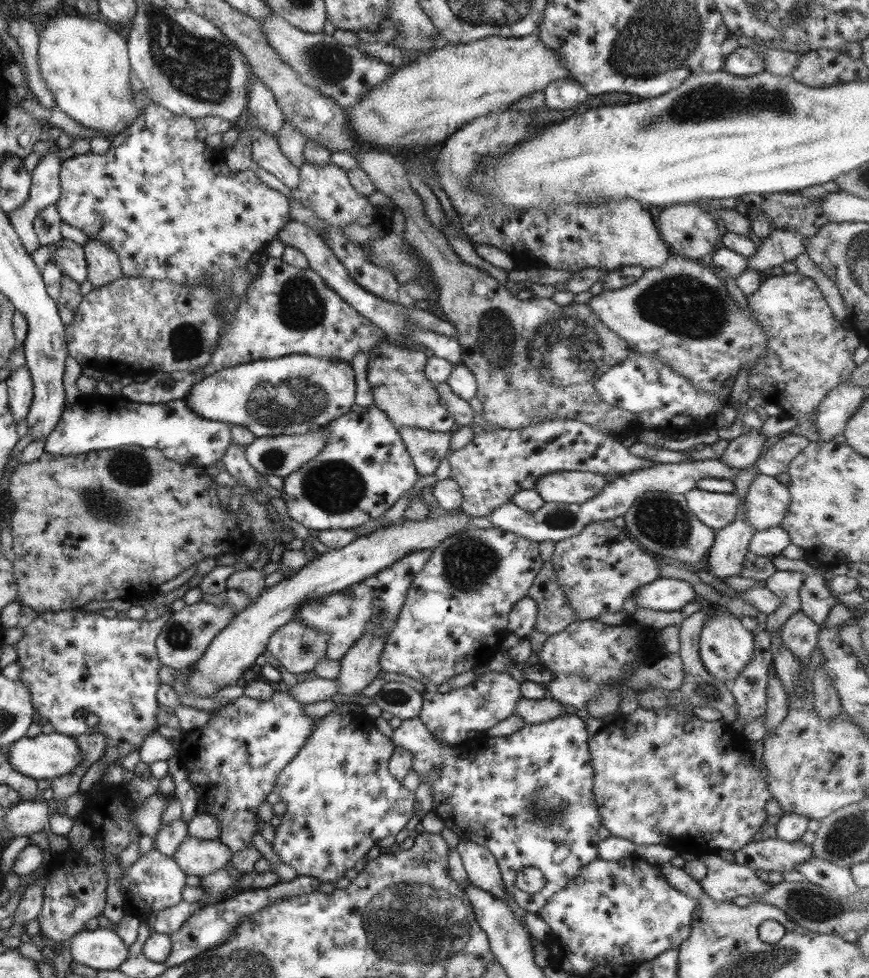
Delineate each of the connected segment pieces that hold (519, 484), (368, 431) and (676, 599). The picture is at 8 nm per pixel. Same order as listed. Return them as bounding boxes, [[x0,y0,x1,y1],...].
[[445,419,653,517],[280,405,418,530],[634,577,696,612]]

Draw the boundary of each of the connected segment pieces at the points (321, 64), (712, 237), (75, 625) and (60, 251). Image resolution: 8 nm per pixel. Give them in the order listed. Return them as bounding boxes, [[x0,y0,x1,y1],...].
[[256,12,395,108],[657,203,719,262],[14,609,172,764],[49,237,86,285]]

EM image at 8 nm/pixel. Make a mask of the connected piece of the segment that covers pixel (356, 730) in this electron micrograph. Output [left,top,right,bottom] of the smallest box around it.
[274,712,414,882]

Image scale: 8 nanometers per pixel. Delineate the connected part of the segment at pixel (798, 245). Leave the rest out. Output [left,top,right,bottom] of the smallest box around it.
[747,229,806,270]

